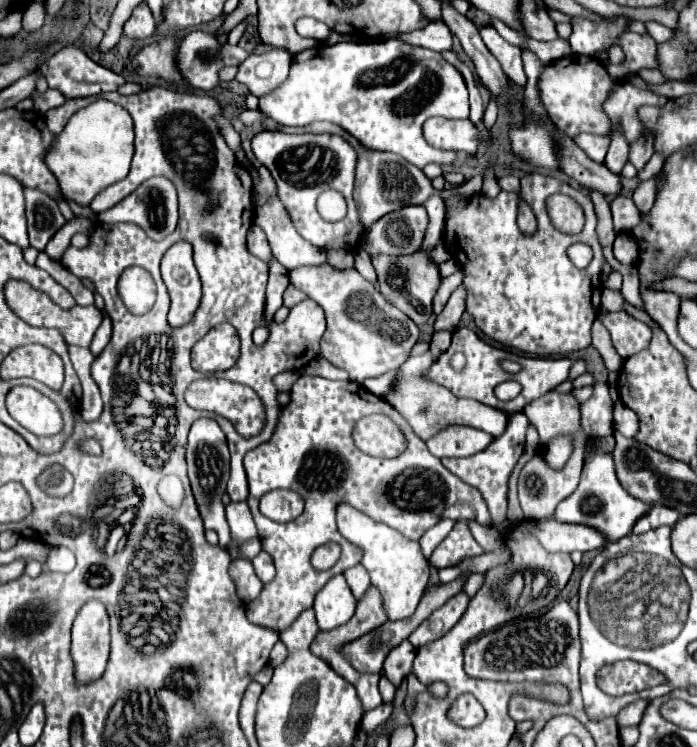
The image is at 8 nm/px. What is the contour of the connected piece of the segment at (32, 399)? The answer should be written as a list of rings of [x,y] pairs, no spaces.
[[[16,386],[8,392],[8,412],[26,430],[38,436],[50,436],[62,430],[56,404],[30,386]]]

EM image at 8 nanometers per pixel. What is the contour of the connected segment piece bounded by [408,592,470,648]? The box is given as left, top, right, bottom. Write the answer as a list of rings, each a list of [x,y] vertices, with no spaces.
[[[466,592],[452,596],[440,610],[432,612],[432,616],[428,616],[428,620],[420,624],[408,640],[414,644],[414,648],[420,648],[436,638],[442,638],[460,620],[468,602],[470,602],[470,596]]]

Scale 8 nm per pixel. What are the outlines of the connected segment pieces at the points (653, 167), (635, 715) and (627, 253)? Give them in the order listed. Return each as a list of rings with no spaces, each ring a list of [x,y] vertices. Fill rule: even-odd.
[[[654,152],[654,156],[650,158],[650,162],[638,172],[638,178],[640,180],[650,180],[656,172],[660,172],[660,168],[662,168],[662,154]]]
[[[638,700],[638,702],[634,702],[634,704],[628,704],[628,706],[616,716],[618,728],[622,728],[622,726],[638,726],[638,722],[642,720],[642,712],[644,712],[646,706],[648,706],[646,700]]]
[[[618,234],[616,242],[614,242],[614,258],[620,264],[634,264],[638,260],[636,240],[628,234]]]

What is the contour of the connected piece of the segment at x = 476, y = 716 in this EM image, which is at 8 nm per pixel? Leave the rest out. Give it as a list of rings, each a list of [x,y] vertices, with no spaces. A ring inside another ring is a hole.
[[[460,694],[448,710],[448,718],[462,728],[474,727],[480,724],[485,717],[483,706],[471,694]]]

